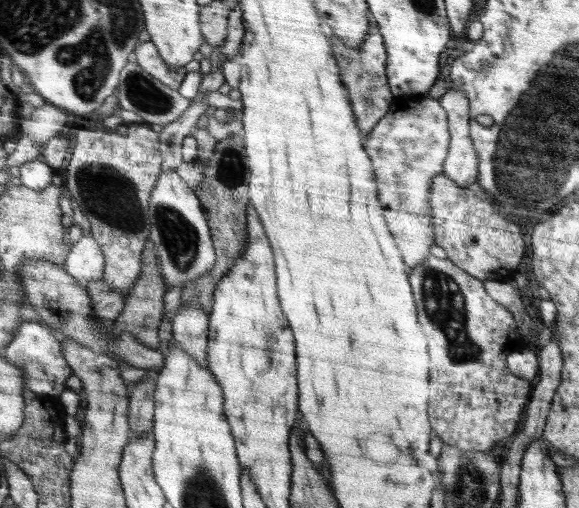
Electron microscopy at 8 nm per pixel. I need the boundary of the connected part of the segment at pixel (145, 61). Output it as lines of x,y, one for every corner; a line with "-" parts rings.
146,41
138,45
135,50
134,60
152,76
163,82
171,89
178,90
184,80
184,72
176,72
161,59
160,53
152,41

